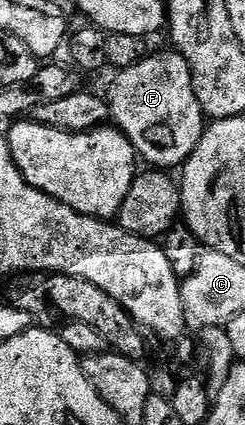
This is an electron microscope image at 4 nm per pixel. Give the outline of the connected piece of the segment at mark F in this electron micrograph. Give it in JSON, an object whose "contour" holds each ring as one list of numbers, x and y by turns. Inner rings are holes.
{"contour":[[176,52,168,53,154,53,152,56,146,56,139,64,120,71,116,75,117,83,113,86,113,98,111,97,111,118,116,129,126,134,138,155,144,161,146,158,148,165,153,168,173,168,169,166,180,167,184,164,195,152,199,140,205,135,207,125,205,113,195,96,193,77,185,57]]}

